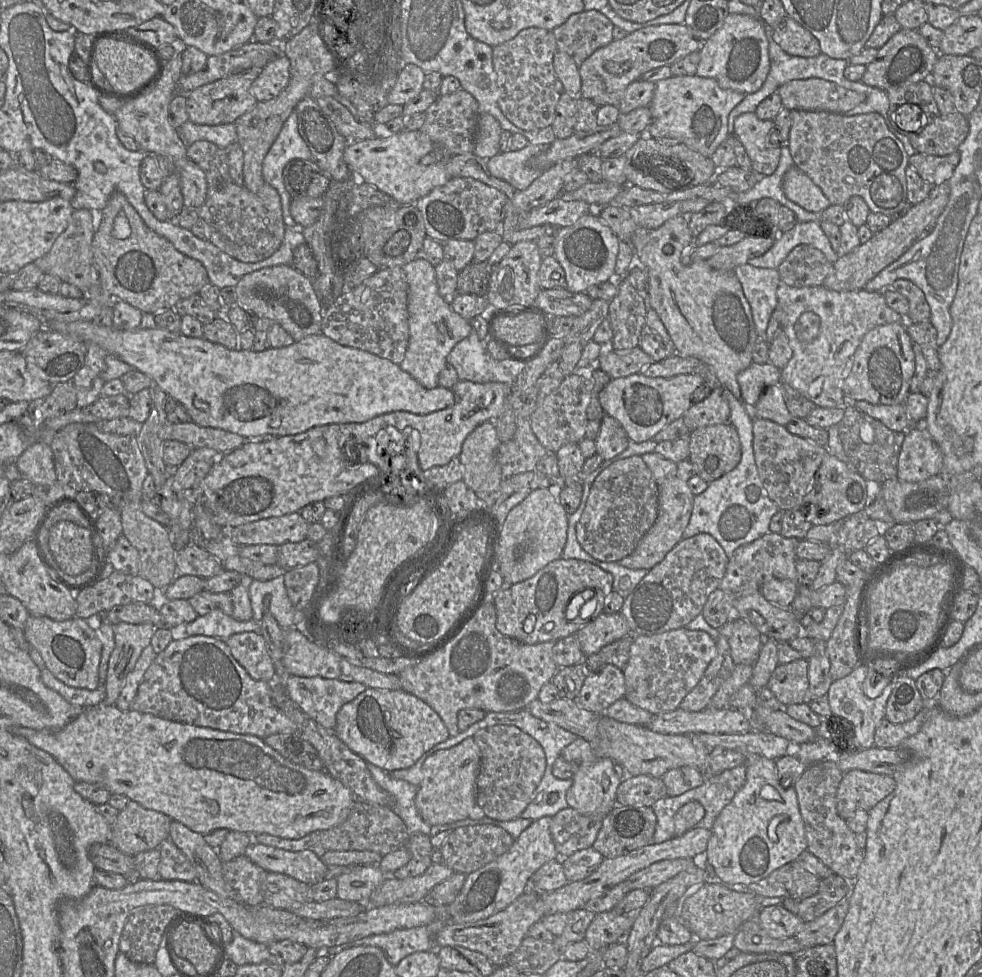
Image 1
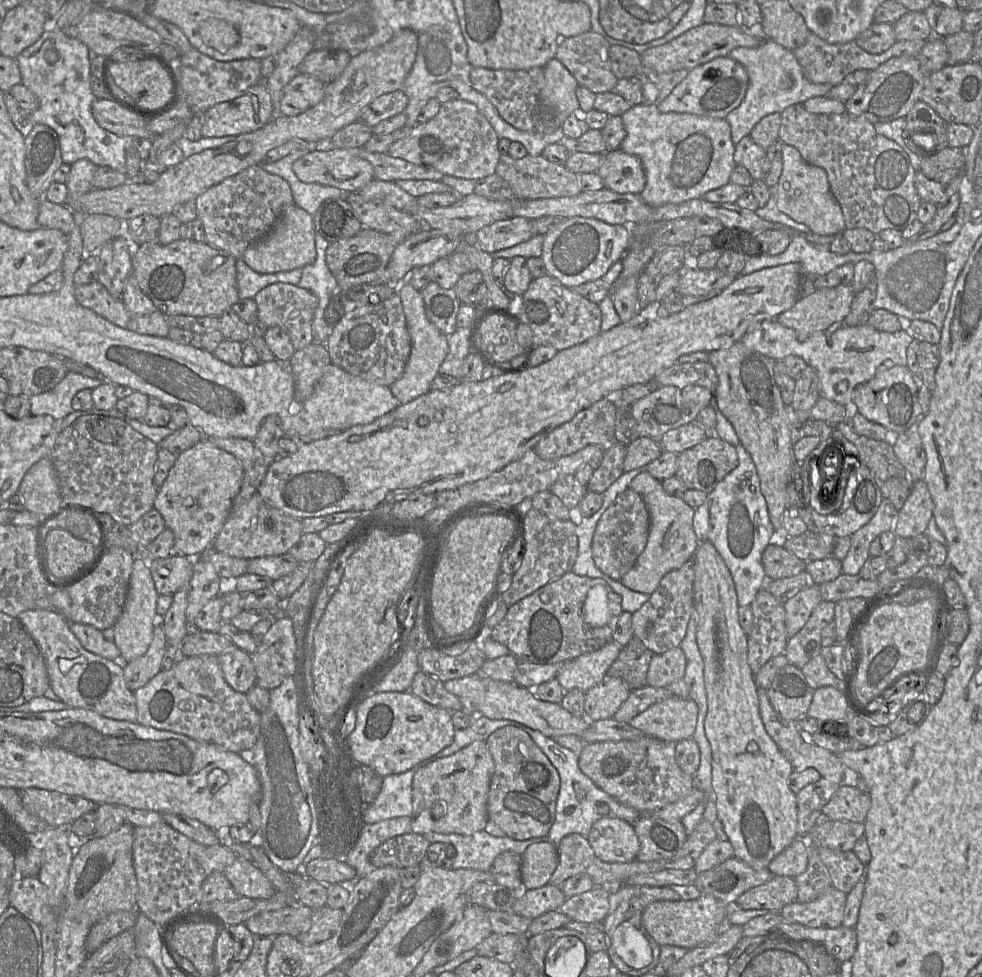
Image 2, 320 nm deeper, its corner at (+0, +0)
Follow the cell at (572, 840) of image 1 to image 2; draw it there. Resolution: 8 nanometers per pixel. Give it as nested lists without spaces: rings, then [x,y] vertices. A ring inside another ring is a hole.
[[[577,833],[565,836],[557,851],[558,865],[549,883],[558,887],[572,876],[585,872],[596,858],[587,838]]]

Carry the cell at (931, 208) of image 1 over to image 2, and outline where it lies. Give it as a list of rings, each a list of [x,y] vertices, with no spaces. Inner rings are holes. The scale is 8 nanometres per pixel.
[[[851,285],[814,290],[808,295],[801,295],[791,309],[779,314],[775,320],[783,326],[795,330],[799,340],[804,341],[815,332],[826,331],[842,324],[850,312],[855,294]]]

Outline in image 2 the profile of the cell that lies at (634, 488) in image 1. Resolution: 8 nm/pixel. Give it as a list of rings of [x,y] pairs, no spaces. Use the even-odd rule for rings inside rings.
[[[630,487],[619,493],[599,519],[592,540],[595,565],[610,578],[620,581],[635,565],[645,549],[650,529],[650,517],[642,497]]]

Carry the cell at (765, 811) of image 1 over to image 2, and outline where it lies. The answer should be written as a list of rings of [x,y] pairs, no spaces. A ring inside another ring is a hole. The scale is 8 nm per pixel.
[[[709,541],[698,542],[693,558],[693,605],[698,614],[697,643],[704,662],[708,702],[704,730],[711,746],[712,798],[716,804],[717,817],[733,846],[734,857],[756,869],[764,869],[798,837],[796,794],[789,788],[789,776],[794,768],[767,733],[760,715],[758,688],[747,661],[747,635],[739,622],[739,604],[731,573]]]

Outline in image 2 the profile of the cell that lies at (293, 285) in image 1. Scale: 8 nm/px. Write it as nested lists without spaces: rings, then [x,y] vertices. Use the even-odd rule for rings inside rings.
[[[277,282],[260,290],[253,299],[258,307],[258,319],[268,327],[279,326],[285,329],[295,350],[303,349],[314,342],[312,320],[318,298],[313,292],[298,285]]]

